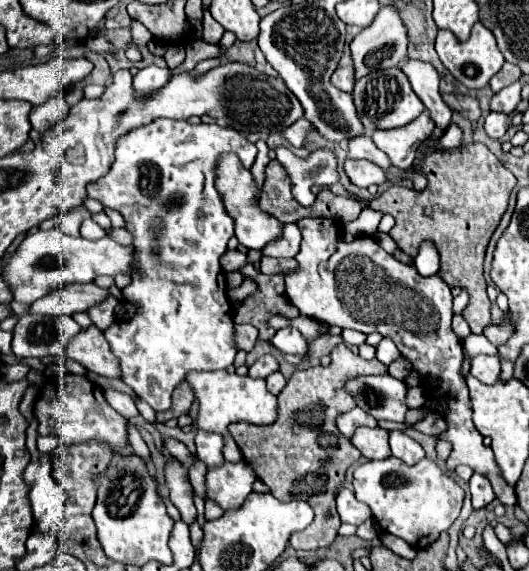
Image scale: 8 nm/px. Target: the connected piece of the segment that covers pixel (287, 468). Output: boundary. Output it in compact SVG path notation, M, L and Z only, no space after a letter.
M346 344L336 346L330 352L330 356L332 356L332 364L328 368L310 366L310 368L300 368L292 374L288 384L280 392L278 420L274 420L274 424L256 426L256 424L238 422L238 424L230 424L230 428L228 428L228 432L232 434L232 438L236 440L240 452L242 452L244 460L254 468L256 476L270 488L270 492L278 500L282 500L282 502L306 500L312 506L312 510L316 514L314 522L306 530L296 532L290 538L290 546L296 548L296 550L316 550L316 548L330 546L334 542L334 538L338 536L338 528L340 528L340 516L338 516L338 510L334 508L334 500L336 500L336 494L340 492L340 488L344 486L348 466L354 464L362 456L360 450L356 446L352 446L350 440L340 436L340 432L334 424L338 414L342 414L346 410L352 410L356 406L356 402L350 398L350 394L344 390L344 382L350 376L383 375L388 372L386 364L382 364L380 360L362 360L358 354L350 352Z

